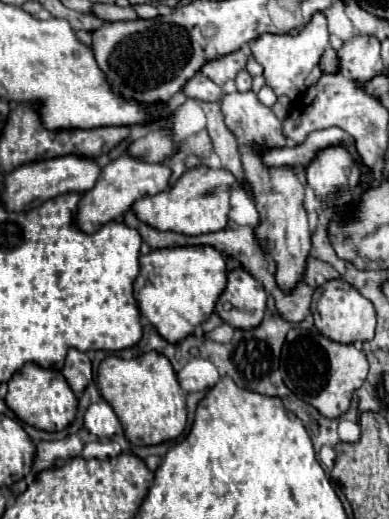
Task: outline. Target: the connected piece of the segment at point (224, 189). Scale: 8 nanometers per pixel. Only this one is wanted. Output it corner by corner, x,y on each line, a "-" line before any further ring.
209,167
187,169
173,187
161,191
159,195
139,199
139,203
135,203
131,211
135,211
137,219
143,219
143,223
155,227
157,231
177,231
181,235
201,235
209,231
219,231
227,225
231,185
239,187
235,177
223,169
219,171

